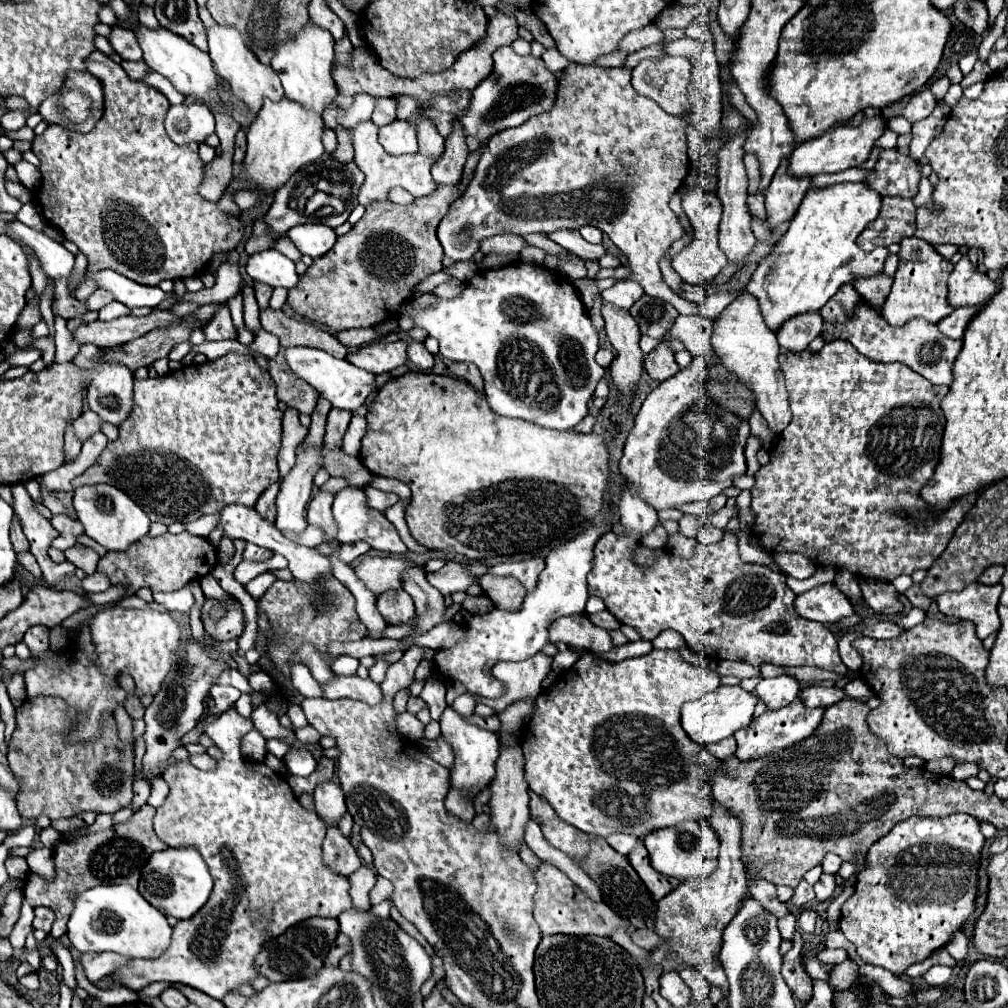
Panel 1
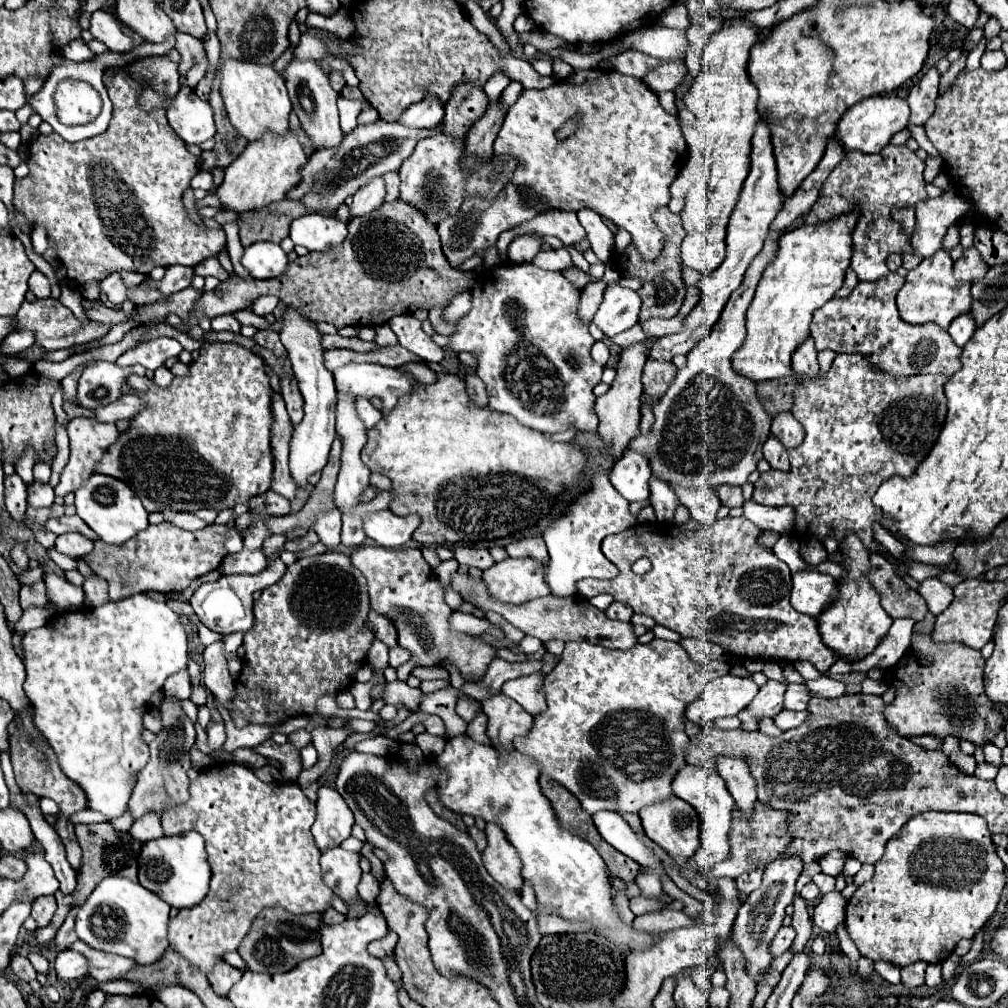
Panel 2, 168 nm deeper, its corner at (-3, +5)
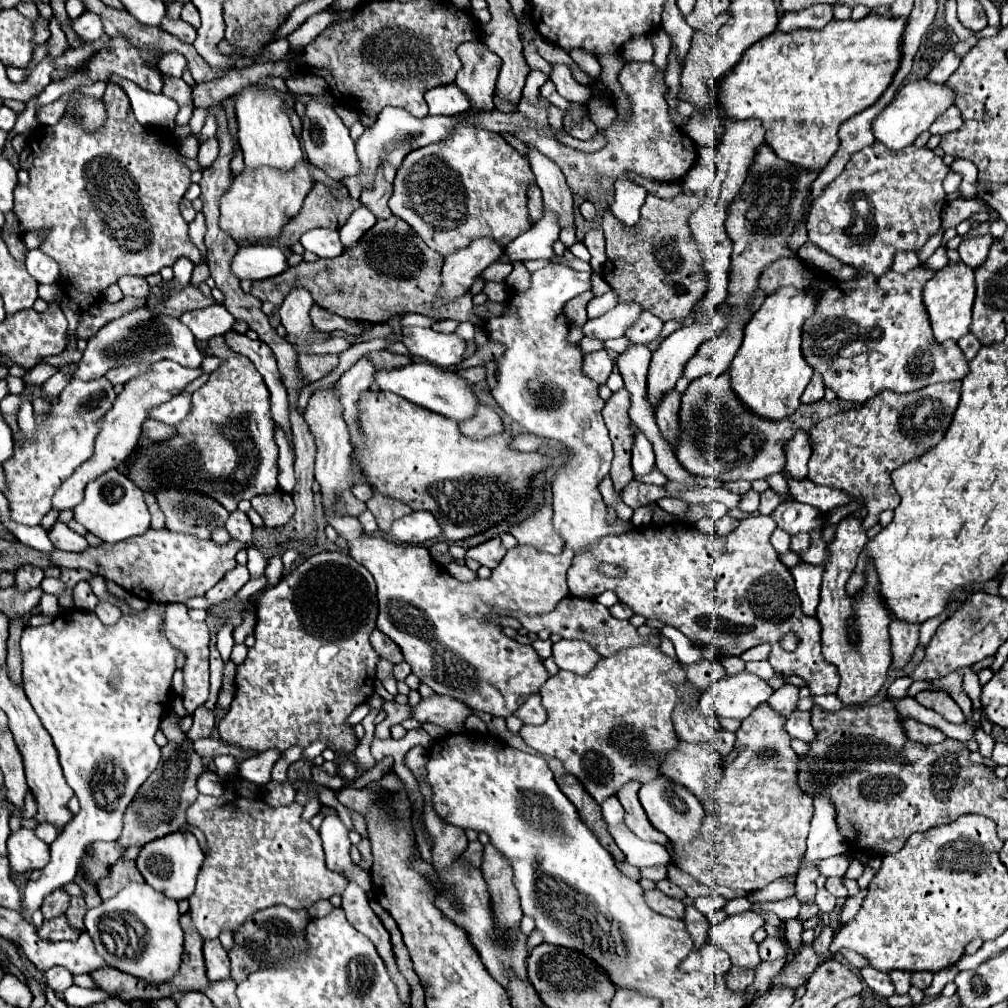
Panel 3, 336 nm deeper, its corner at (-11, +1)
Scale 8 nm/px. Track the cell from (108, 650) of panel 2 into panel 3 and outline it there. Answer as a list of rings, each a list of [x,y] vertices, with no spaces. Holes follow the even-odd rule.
[[[148,605],[134,615],[122,615],[114,625],[104,625],[92,611],[64,611],[48,625],[26,627],[20,647],[26,695],[44,729],[52,735],[64,777],[80,799],[80,813],[50,845],[52,857],[42,869],[40,879],[26,883],[18,913],[24,919],[30,919],[32,913],[42,907],[46,895],[74,879],[88,845],[120,837],[126,807],[160,761],[160,747],[156,745],[154,735],[170,707],[172,669],[176,669],[180,649],[168,641],[164,633],[164,611],[154,605]]]

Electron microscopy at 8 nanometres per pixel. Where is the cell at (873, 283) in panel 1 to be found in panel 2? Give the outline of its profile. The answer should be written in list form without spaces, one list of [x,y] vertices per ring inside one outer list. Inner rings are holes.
[[[886,145],[880,153],[874,153],[874,155],[858,153],[854,149],[854,153],[844,155],[844,159],[834,167],[830,177],[826,179],[826,185],[822,185],[822,193],[820,193],[818,201],[814,203],[814,207],[810,209],[806,225],[814,225],[814,221],[828,221],[830,217],[838,217],[842,213],[852,213],[858,207],[860,217],[858,217],[858,227],[854,227],[854,235],[852,235],[854,251],[852,251],[850,267],[856,271],[860,281],[878,281],[880,277],[890,273],[886,267],[886,259],[890,255],[906,253],[906,249],[914,249],[910,243],[910,237],[906,237],[906,233],[902,233],[902,227],[898,223],[894,223],[892,211],[916,207],[920,201],[928,199],[922,173],[924,173],[924,161],[920,157],[916,157],[916,153],[910,151],[906,145],[900,145],[900,147],[898,145]]]

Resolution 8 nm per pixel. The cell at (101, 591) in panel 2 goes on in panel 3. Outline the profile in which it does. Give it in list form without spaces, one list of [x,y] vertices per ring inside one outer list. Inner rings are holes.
[[[100,601],[98,607],[94,609],[94,613],[96,613],[98,619],[100,619],[102,623],[106,623],[106,625],[112,625],[112,623],[118,621],[118,617],[122,615],[120,609],[118,609],[116,605],[112,605],[110,601]]]

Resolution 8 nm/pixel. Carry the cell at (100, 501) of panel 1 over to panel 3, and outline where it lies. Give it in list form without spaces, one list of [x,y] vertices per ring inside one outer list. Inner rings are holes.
[[[116,469],[100,475],[90,485],[86,485],[84,501],[74,507],[74,519],[104,543],[118,543],[136,535],[144,535],[150,529],[150,513],[144,501],[144,493]]]

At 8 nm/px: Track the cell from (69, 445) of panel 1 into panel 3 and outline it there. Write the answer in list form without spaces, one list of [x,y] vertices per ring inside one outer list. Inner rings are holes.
[[[146,307],[134,309],[120,319],[112,321],[110,325],[104,325],[94,337],[90,337],[88,347],[84,351],[82,361],[78,363],[74,371],[74,379],[98,379],[104,377],[104,373],[110,367],[118,365],[130,365],[130,361],[162,361],[162,359],[174,359],[176,363],[184,367],[202,367],[202,361],[206,359],[206,353],[200,353],[196,347],[196,337],[192,331],[182,325],[174,317],[154,317]]]

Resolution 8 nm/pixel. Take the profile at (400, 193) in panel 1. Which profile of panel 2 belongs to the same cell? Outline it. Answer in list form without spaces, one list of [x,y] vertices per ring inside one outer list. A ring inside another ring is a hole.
[[[386,173],[382,179],[384,179],[384,185],[386,185],[386,197],[384,197],[384,201],[390,203],[390,201],[398,199],[398,187],[400,187],[398,173]]]

